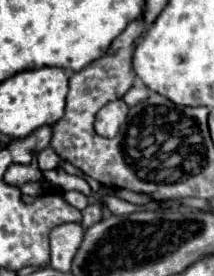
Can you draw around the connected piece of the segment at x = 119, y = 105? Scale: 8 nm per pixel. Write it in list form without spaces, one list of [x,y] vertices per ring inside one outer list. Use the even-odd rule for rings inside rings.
[[[118,99],[118,101],[112,101],[108,105],[104,105],[98,115],[96,115],[96,121],[94,121],[94,131],[100,135],[100,137],[114,137],[120,129],[120,125],[124,123],[128,115],[128,105]]]

